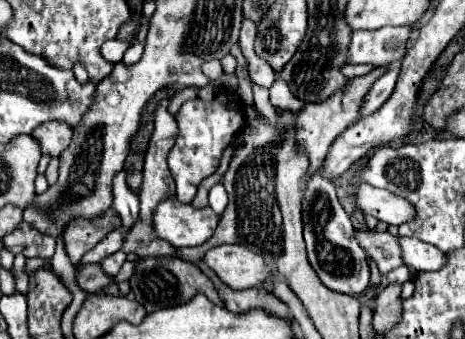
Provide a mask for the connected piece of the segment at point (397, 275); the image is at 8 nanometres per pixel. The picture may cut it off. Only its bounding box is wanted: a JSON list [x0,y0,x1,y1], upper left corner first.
[386,265,412,285]

